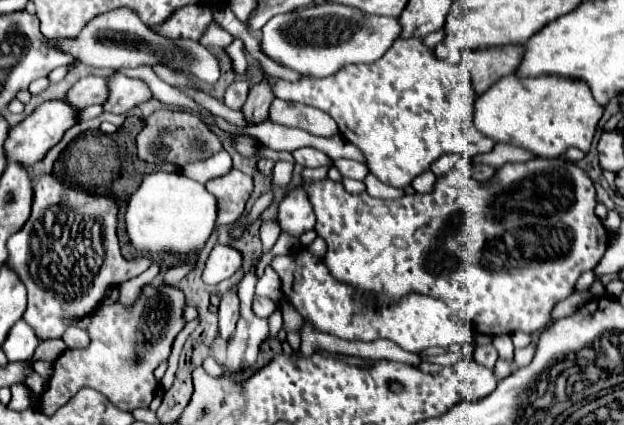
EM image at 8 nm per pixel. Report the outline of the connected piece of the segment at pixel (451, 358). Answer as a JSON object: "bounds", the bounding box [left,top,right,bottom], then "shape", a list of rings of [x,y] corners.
{"bounds":[421,352,463,366],"shape":[[[445,352],[444,354],[438,356],[421,356],[423,361],[428,361],[431,363],[436,363],[444,366],[454,365],[459,359],[461,360],[463,356],[461,353],[450,353]]]}

